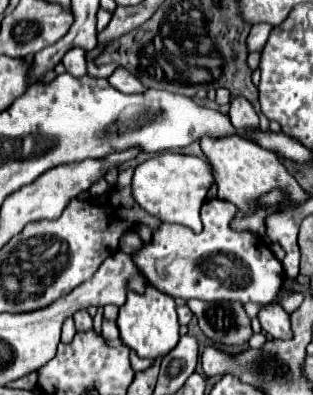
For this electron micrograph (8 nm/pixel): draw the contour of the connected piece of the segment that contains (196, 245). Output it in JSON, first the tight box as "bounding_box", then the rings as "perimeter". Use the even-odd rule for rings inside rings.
{"bounding_box":[134,200,284,304],"perimeter":[[[208,200],[206,204],[202,204],[202,232],[192,232],[186,226],[180,224],[160,224],[158,232],[152,232],[150,242],[144,242],[140,250],[136,250],[134,254],[134,264],[138,264],[138,268],[142,268],[142,274],[150,280],[150,284],[154,284],[154,288],[158,288],[164,294],[170,294],[174,298],[182,298],[182,300],[190,300],[190,298],[200,298],[200,300],[236,300],[236,302],[256,302],[256,304],[270,304],[282,282],[284,282],[284,268],[280,264],[280,260],[276,260],[276,256],[272,254],[270,246],[254,236],[252,232],[240,232],[230,228],[230,220],[234,220],[234,216],[238,214],[238,208],[232,202],[226,200]]]}

